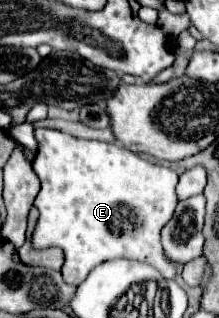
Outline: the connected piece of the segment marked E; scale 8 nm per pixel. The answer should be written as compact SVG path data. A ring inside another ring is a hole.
M35 129L35 137L39 141L39 151L33 159L33 171L41 181L41 191L37 193L33 205L39 209L39 219L31 237L33 249L47 249L59 247L65 253L65 265L61 269L63 279L71 285L79 285L91 269L105 261L113 259L131 259L131 261L147 261L165 279L175 277L175 267L167 261L159 233L163 225L173 217L177 195L177 173L169 167L149 163L141 155L135 155L123 149L117 143L103 143L103 141L87 141L73 137L63 131L55 129ZM127 209L131 213L133 227L127 227Z

